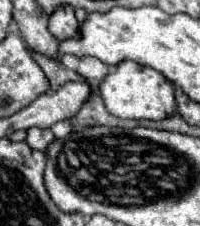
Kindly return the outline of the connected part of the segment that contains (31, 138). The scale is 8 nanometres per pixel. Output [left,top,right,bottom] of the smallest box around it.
[27,128,55,150]

